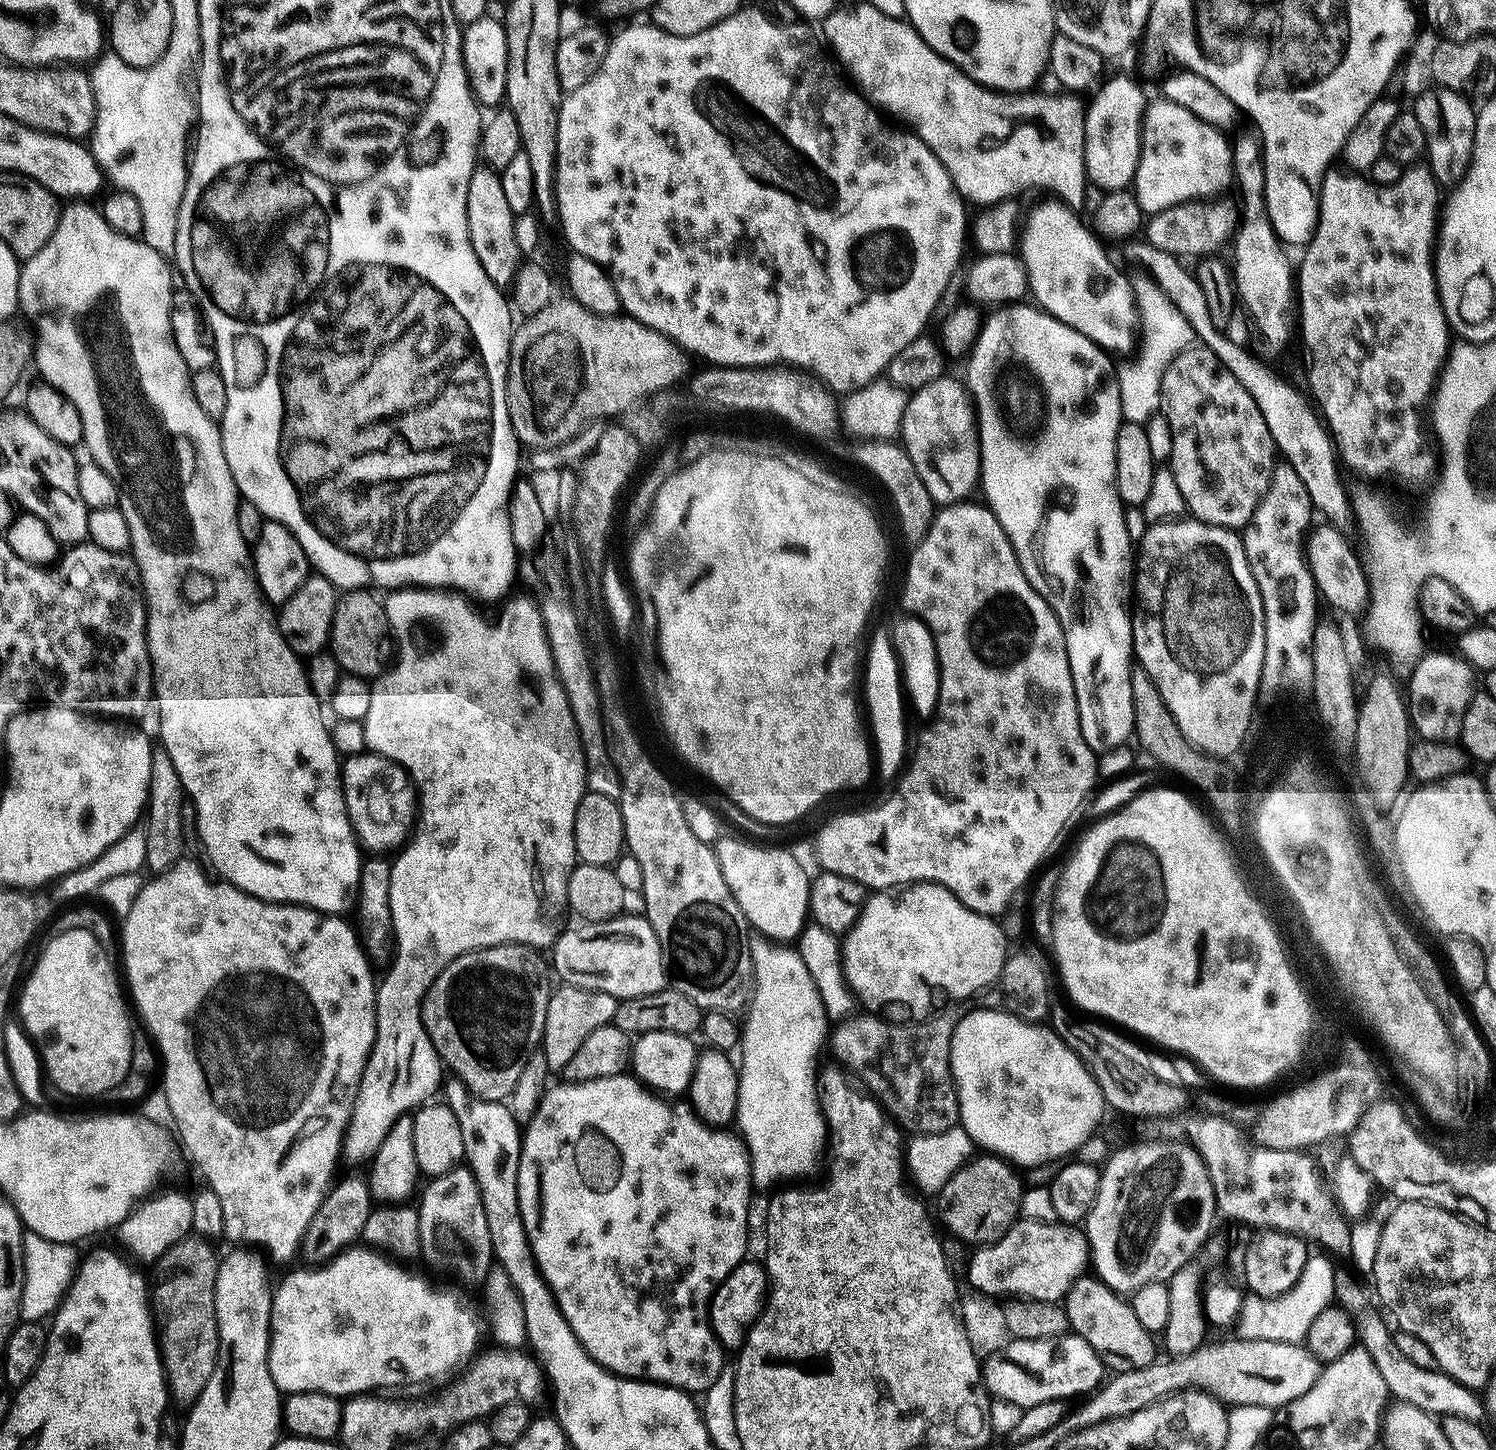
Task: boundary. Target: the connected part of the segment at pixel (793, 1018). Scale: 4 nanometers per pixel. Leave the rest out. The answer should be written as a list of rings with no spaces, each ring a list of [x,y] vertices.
[[[756,938],[751,941],[752,946],[752,975],[754,977],[754,987],[750,997],[750,1003],[747,1005],[748,1021],[742,1024],[742,1035],[738,1040],[738,1075],[740,1085],[738,1086],[738,1102],[736,1103],[735,1123],[740,1124],[739,1135],[744,1141],[744,1146],[748,1150],[750,1160],[750,1179],[757,1189],[768,1188],[775,1180],[782,1176],[802,1176],[810,1171],[816,1163],[821,1163],[822,1153],[826,1148],[826,1125],[824,1116],[820,1110],[820,1101],[818,1099],[818,1089],[816,1087],[816,1078],[818,1075],[818,1063],[816,1064],[816,1055],[820,1052],[820,1047],[825,1047],[826,1041],[830,1036],[830,1018],[820,1001],[818,990],[814,986],[814,978],[810,978],[810,970],[806,970],[806,962],[802,962],[799,951],[790,949],[788,946],[779,946],[777,943],[769,942],[764,938]]]

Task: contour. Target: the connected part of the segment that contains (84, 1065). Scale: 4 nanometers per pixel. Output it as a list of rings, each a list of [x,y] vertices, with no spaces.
[[[56,932],[54,938],[56,940],[50,941],[48,949],[37,958],[28,981],[27,976],[23,981],[22,995],[18,1000],[18,1012],[20,1008],[21,1016],[19,1019],[22,1021],[23,1030],[31,1037],[39,1051],[47,1079],[60,1087],[68,1098],[111,1093],[112,1089],[118,1086],[118,1082],[126,1078],[132,1053],[133,1029],[128,1028],[129,1005],[120,1004],[121,977],[119,980],[112,973],[113,961],[105,956],[94,934]]]

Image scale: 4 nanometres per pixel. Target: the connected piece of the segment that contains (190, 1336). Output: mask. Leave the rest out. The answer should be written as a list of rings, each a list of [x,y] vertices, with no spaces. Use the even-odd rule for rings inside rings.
[[[197,1234],[184,1236],[160,1255],[155,1265],[160,1281],[150,1292],[150,1303],[158,1317],[158,1343],[171,1399],[190,1406],[202,1394],[220,1349],[216,1325],[216,1283],[221,1257],[212,1249],[213,1241]]]

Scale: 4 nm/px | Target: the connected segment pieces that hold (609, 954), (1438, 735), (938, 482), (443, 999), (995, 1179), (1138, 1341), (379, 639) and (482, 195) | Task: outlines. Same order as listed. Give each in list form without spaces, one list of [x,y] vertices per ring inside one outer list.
[[[619,914],[610,920],[577,923],[577,928],[565,927],[551,945],[550,964],[563,983],[586,990],[605,992],[617,1001],[654,994],[669,983],[666,961],[658,938],[643,914]]]
[[[1432,652],[1424,657],[1421,655],[1414,665],[1416,669],[1408,680],[1408,688],[1406,684],[1406,703],[1408,719],[1415,735],[1422,740],[1455,741],[1460,735],[1462,718],[1474,695],[1472,665],[1459,655],[1451,656],[1448,652]]]
[[[941,374],[936,380],[931,380],[917,392],[907,397],[902,422],[900,423],[899,439],[907,452],[910,462],[914,462],[914,470],[918,470],[918,478],[926,486],[937,505],[947,506],[963,501],[977,487],[980,478],[980,448],[976,434],[976,417],[974,405],[968,395],[968,389],[963,383],[951,380],[948,374]]]
[[[496,944],[492,948],[479,948],[476,952],[467,952],[454,962],[450,962],[450,966],[446,966],[446,970],[442,970],[442,974],[438,974],[438,978],[424,995],[424,1005],[420,1009],[424,1019],[424,1029],[430,1042],[436,1048],[436,1053],[440,1056],[441,1061],[447,1067],[448,1064],[452,1067],[453,1072],[451,1073],[460,1079],[468,1087],[468,1091],[477,1096],[479,1100],[507,1101],[508,1096],[514,1090],[514,1082],[518,1082],[518,1074],[522,1074],[522,1066],[526,1066],[529,1058],[541,1047],[546,1026],[546,1006],[552,997],[553,985],[548,984],[549,965],[546,963],[545,957],[543,960],[540,956],[543,955],[537,949],[530,948],[526,944]]]
[[[976,1154],[968,1163],[954,1173],[946,1182],[946,1186],[940,1189],[940,1220],[939,1223],[949,1228],[960,1240],[965,1240],[971,1246],[983,1246],[993,1244],[998,1238],[1008,1233],[1008,1229],[1016,1223],[1020,1216],[1020,1199],[1024,1196],[1025,1181],[1020,1181],[1021,1173],[1009,1161],[995,1154]]]
[[[1083,1274],[1073,1281],[1062,1301],[1068,1315],[1068,1327],[1081,1336],[1105,1361],[1113,1360],[1117,1369],[1141,1368],[1151,1364],[1158,1356],[1158,1344],[1153,1333],[1144,1329],[1134,1315],[1131,1303],[1121,1293],[1114,1292],[1092,1274]]]
[[[354,588],[337,599],[330,651],[349,676],[379,678],[388,671],[394,660],[394,637],[386,618],[383,599],[375,591]]]
[[[486,166],[477,167],[468,183],[466,218],[470,242],[474,246],[474,254],[478,254],[478,262],[482,262],[482,270],[486,270],[490,282],[494,282],[497,288],[507,289],[515,281],[522,263],[518,238],[514,238],[516,216],[506,202],[499,175]]]

